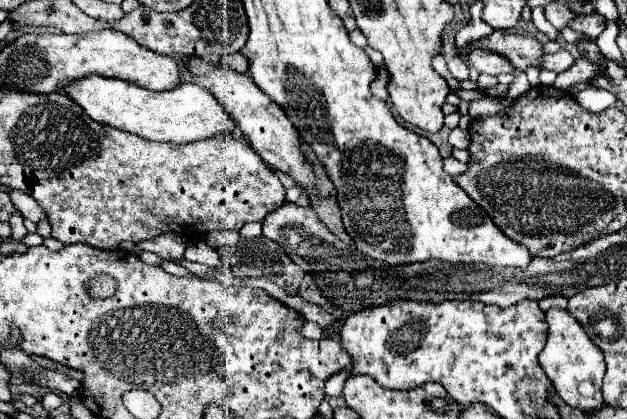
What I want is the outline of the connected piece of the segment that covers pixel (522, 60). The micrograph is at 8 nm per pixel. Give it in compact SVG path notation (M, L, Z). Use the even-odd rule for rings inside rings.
M493 31L491 35L479 39L479 41L471 41L467 47L467 51L475 51L475 49L487 49L493 53L499 53L503 57L507 57L507 61L511 61L517 69L525 71L527 67L541 67L541 43L531 37L531 35L515 35L515 33L501 33L501 31Z

